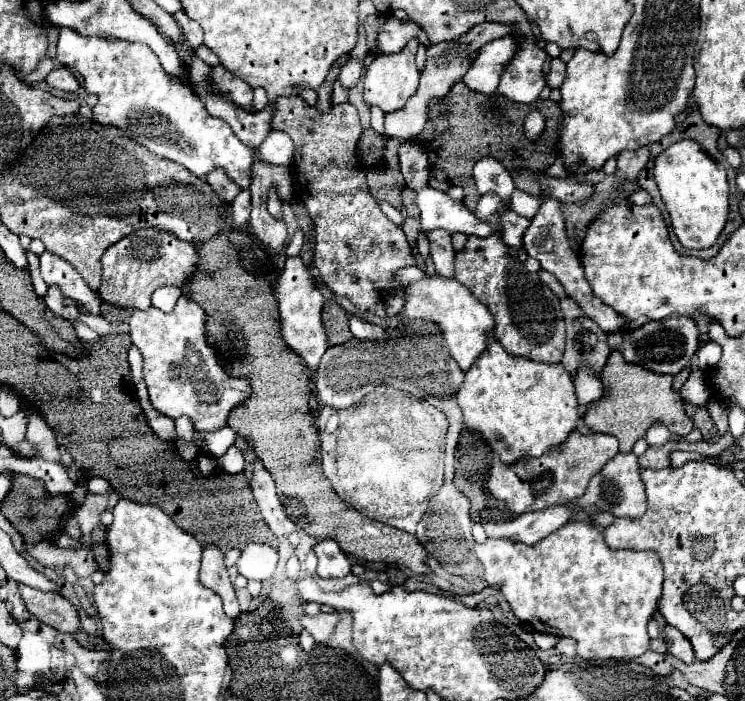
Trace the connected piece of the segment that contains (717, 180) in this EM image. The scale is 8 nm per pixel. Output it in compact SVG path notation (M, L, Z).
M682 139L654 159L654 179L680 243L688 249L712 247L728 219L728 181L724 165L716 163L698 141Z

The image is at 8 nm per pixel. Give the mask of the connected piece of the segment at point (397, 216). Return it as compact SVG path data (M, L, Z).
M380 201L380 209L382 209L382 213L394 223L394 225L402 225L404 223L404 217L402 217L402 213L398 211L398 209L394 209L392 205L388 205L388 203L384 203L384 201Z

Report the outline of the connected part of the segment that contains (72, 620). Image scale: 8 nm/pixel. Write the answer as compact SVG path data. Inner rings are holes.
M20 585L20 591L26 609L42 623L62 633L76 633L82 629L76 607L60 593L44 593L26 585Z

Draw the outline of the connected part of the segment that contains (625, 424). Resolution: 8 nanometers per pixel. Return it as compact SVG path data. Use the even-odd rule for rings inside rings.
M612 351L600 373L600 381L604 385L604 395L586 407L582 419L590 431L614 435L620 443L620 453L630 453L636 439L644 437L652 421L662 421L672 433L680 437L686 437L692 431L692 421L684 413L680 395L672 389L670 375L652 373L640 365L632 365L622 357L620 351Z

